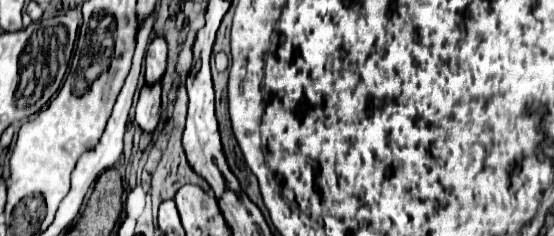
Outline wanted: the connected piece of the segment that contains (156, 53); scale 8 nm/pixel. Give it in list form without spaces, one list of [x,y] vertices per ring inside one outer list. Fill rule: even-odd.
[[[162,36],[154,38],[146,50],[146,82],[156,84],[162,80],[166,70],[166,40]]]

